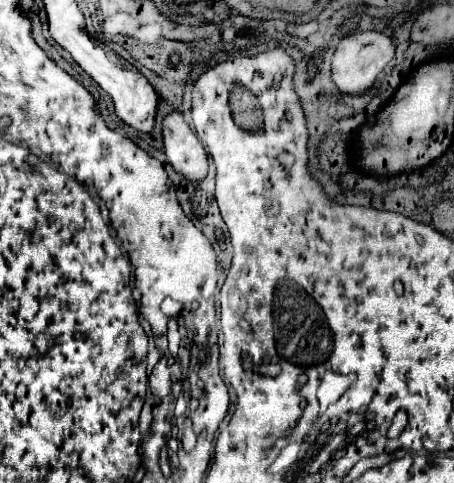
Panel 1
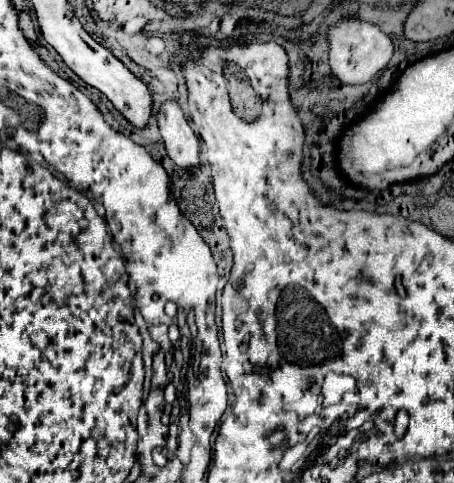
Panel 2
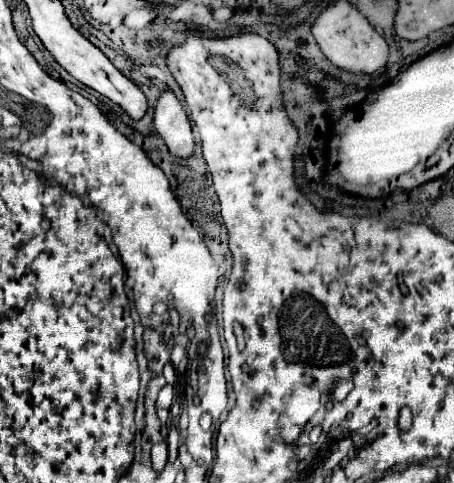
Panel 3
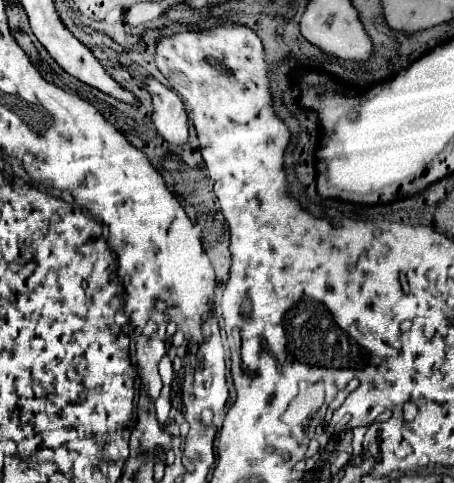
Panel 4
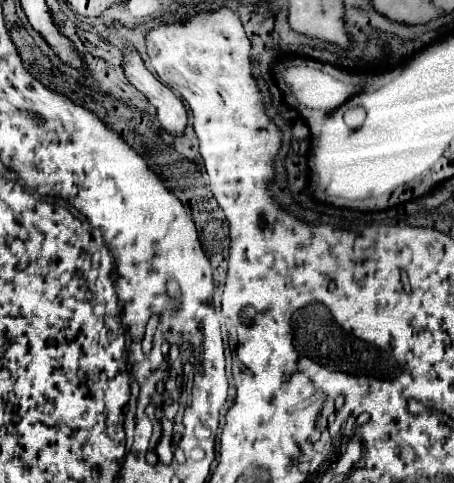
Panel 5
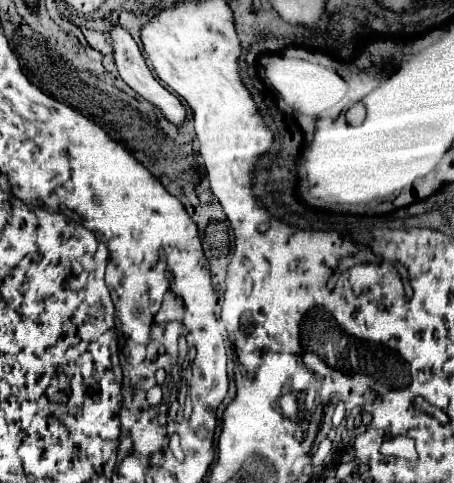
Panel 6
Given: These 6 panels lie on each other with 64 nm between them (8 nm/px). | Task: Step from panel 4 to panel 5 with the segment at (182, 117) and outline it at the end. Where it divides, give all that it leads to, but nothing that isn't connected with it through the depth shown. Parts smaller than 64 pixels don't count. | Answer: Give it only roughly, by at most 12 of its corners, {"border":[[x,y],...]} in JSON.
{"border":[[132,46],[124,50],[128,80],[156,108],[160,126],[182,136],[182,100],[146,70]]}

